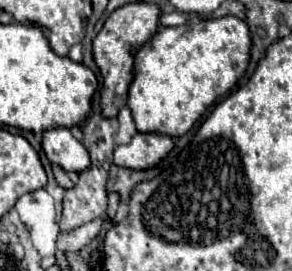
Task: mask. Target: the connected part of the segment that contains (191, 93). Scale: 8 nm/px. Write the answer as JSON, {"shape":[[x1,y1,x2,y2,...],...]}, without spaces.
{"shape":[[223,16,213,20,201,20,197,24,183,26,161,26,155,36,145,42,137,54,133,64,133,80,129,84,127,106,135,120,139,132,159,132,169,136,183,136,191,130,191,126,207,112,213,100,225,96,245,74,249,64,249,28,237,16]]}

